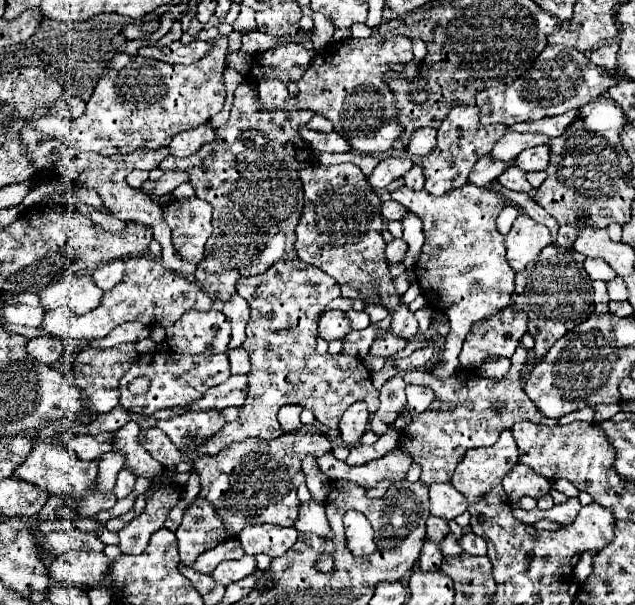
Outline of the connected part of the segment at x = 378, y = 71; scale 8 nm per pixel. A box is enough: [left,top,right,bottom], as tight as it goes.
[297,30,413,154]

